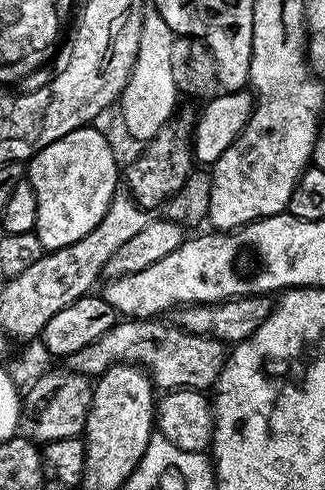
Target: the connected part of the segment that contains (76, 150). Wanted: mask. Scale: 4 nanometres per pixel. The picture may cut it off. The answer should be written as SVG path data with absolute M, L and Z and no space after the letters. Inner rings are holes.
M83 127L56 139L56 143L48 143L35 157L28 162L28 180L36 191L36 223L34 232L38 234L43 250L53 251L60 247L68 247L104 219L104 211L112 203L114 194L118 191L120 180L120 165L114 158L114 149L110 146L110 141L101 133L98 127Z

